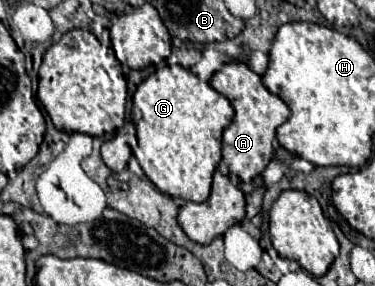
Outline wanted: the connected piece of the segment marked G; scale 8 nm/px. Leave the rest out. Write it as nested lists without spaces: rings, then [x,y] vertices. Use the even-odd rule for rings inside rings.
[[[165,65],[149,75],[133,94],[133,123],[137,127],[138,147],[133,155],[151,183],[169,197],[181,197],[185,201],[207,201],[211,193],[213,173],[221,161],[221,133],[231,123],[235,111],[229,99],[217,93],[207,81],[197,79],[189,69],[181,65]]]

